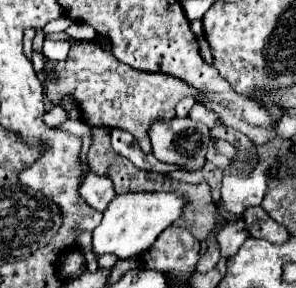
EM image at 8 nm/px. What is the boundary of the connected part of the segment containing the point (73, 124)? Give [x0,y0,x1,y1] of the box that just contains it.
[55,121,91,135]

